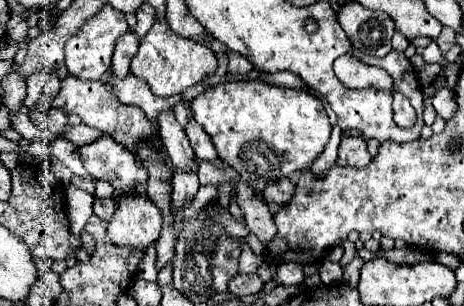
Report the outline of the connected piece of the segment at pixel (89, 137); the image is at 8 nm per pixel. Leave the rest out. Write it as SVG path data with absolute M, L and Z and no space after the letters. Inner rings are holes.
M79 124L79 126L65 126L63 138L73 142L75 146L83 146L83 144L91 144L93 140L97 140L101 136L101 132L97 128L91 128L87 124Z

